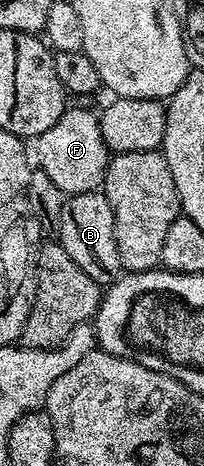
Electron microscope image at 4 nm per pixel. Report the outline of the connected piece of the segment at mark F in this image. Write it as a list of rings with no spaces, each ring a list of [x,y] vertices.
[[[94,109],[89,111],[64,110],[62,116],[57,120],[57,124],[53,124],[53,128],[41,132],[38,138],[34,139],[33,154],[34,157],[35,154],[39,157],[38,169],[43,170],[45,176],[49,176],[49,180],[53,180],[53,184],[57,184],[57,188],[64,196],[98,191],[105,180],[109,151],[101,136],[99,119]]]

